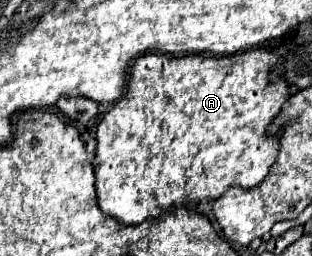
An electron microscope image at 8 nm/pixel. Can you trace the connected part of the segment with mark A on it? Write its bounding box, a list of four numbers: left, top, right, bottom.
[94,49,290,225]

